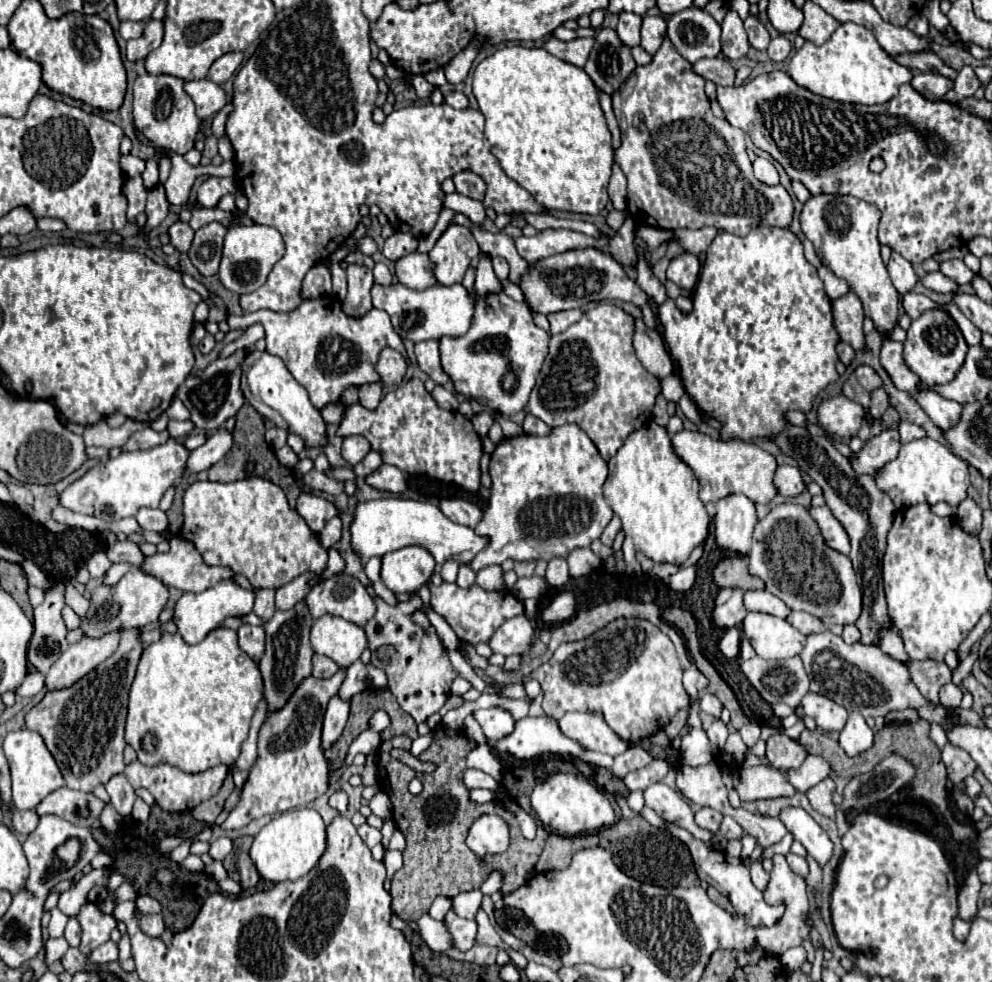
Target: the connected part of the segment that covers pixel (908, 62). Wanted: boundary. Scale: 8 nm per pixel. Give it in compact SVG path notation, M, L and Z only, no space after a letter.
M913 53L913 57L891 57L893 61L897 61L899 65L907 67L907 69L917 69L917 71L933 71L933 73L939 73L939 75L945 75L945 77L951 77L955 79L957 73L947 67L935 53Z

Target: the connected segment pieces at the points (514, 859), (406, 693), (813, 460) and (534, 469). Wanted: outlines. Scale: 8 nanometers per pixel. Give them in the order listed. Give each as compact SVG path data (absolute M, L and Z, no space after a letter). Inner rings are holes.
M443 725L435 727L433 743L427 751L419 755L421 761L433 761L435 771L429 775L421 775L423 779L423 793L411 795L407 789L407 783L417 777L417 773L403 765L401 761L395 761L389 751L393 748L410 750L412 740L406 735L393 737L385 741L379 749L379 787L385 789L393 803L393 819L399 827L399 831L407 839L407 847L403 851L403 867L393 875L391 879L391 893L393 893L393 911L403 921L417 921L421 915L425 915L437 895L455 897L461 891L475 889L475 871L473 869L501 869L505 871L505 883L503 883L503 895L513 893L517 887L521 887L527 881L527 871L537 863L547 831L543 827L537 829L537 837L533 841L525 839L521 835L521 829L515 821L515 815L507 809L503 809L499 803L473 803L469 799L469 789L463 785L463 771L465 771L465 757L475 747L473 741L465 737L461 731L451 731ZM485 813L499 815L509 823L511 829L511 843L505 853L493 855L493 857L477 857L467 845L465 845L465 833L469 833L469 825Z
M375 597L375 603L377 603L377 613L365 625L365 633L371 649L371 663L387 673L389 691L395 695L399 707L405 713L409 713L415 719L415 723L423 723L427 721L429 715L433 715L445 705L449 697L449 685L457 677L457 673L449 657L445 655L445 647L439 641L435 629L429 627L429 631L423 631L409 617L415 609L425 611L421 599L411 599L407 603L399 603L391 607L383 599Z
M785 425L785 429L771 437L771 441L781 449L783 455L793 457L799 467L823 489L827 507L833 511L833 515L841 521L845 531L851 539L851 561L853 569L857 573L857 583L863 593L863 611L861 617L855 621L857 629L861 631L861 643L863 645L879 645L879 631L891 629L891 619L887 615L885 605L885 593L883 593L883 581L881 581L881 561L885 553L885 537L893 525L895 517L895 505L891 497L877 489L875 479L869 475L857 475L853 467L849 465L849 459L843 457L829 439L825 437L813 437L807 429Z
M579 425L555 427L547 437L519 435L505 439L491 457L491 499L483 519L475 527L475 533L489 537L489 545L469 561L473 571L489 565L501 565L505 559L531 561L531 559L553 559L567 557L577 547L589 547L591 541L599 539L603 529L613 517L613 511L603 495L603 483L607 479L607 463L597 453L597 447Z

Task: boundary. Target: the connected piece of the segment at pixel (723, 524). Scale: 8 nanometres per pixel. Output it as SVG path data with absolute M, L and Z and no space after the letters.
M727 495L717 501L715 539L719 547L747 557L755 523L755 503L745 495Z

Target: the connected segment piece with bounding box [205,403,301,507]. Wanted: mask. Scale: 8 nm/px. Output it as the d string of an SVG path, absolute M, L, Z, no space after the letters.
M245 403L237 415L235 415L235 427L233 427L233 447L231 451L227 453L227 459L223 457L221 461L217 461L213 467L209 467L205 473L207 473L207 479L209 481L219 481L219 483L231 483L231 481L239 481L239 479L245 479L245 477L265 477L277 485L281 485L285 489L285 495L289 499L289 505L295 507L297 503L297 497L299 497L299 487L297 487L297 481L295 481L295 475L291 469L279 465L275 453L271 451L271 447L267 445L265 441L265 427L263 427L263 417L249 405Z

